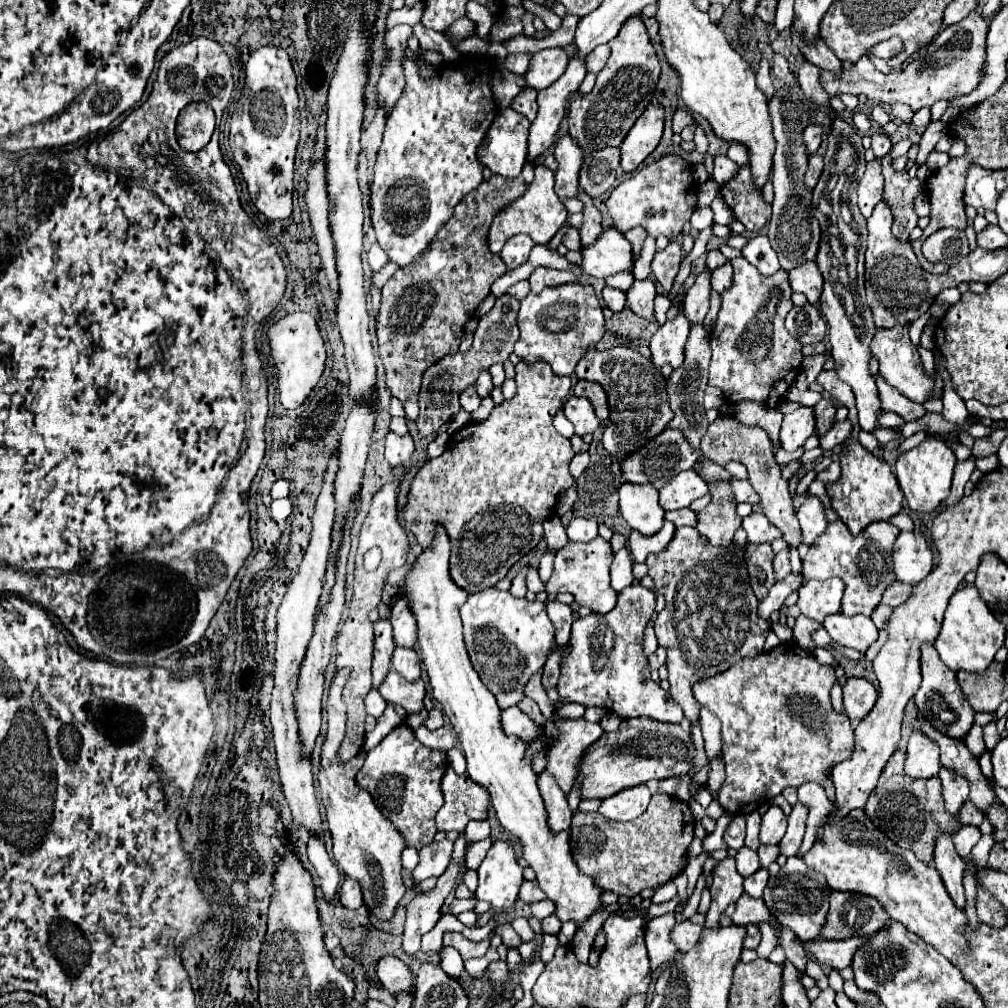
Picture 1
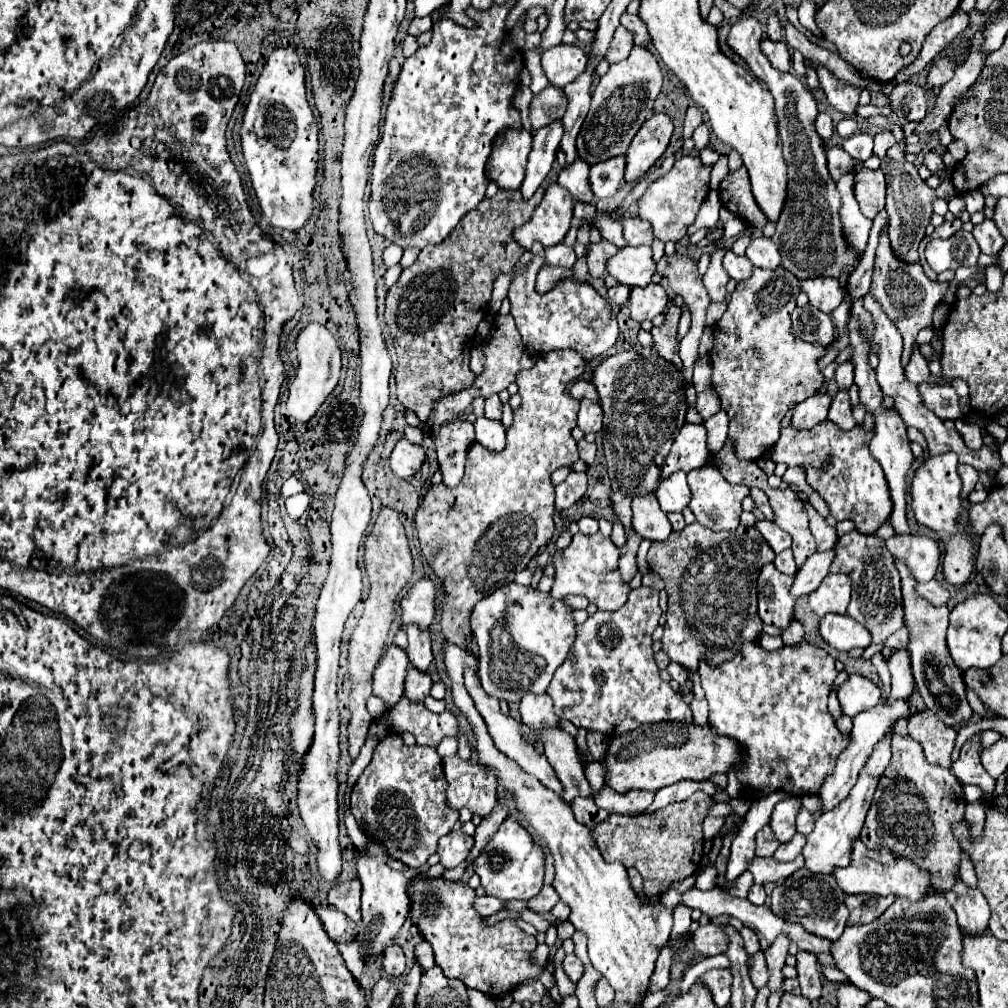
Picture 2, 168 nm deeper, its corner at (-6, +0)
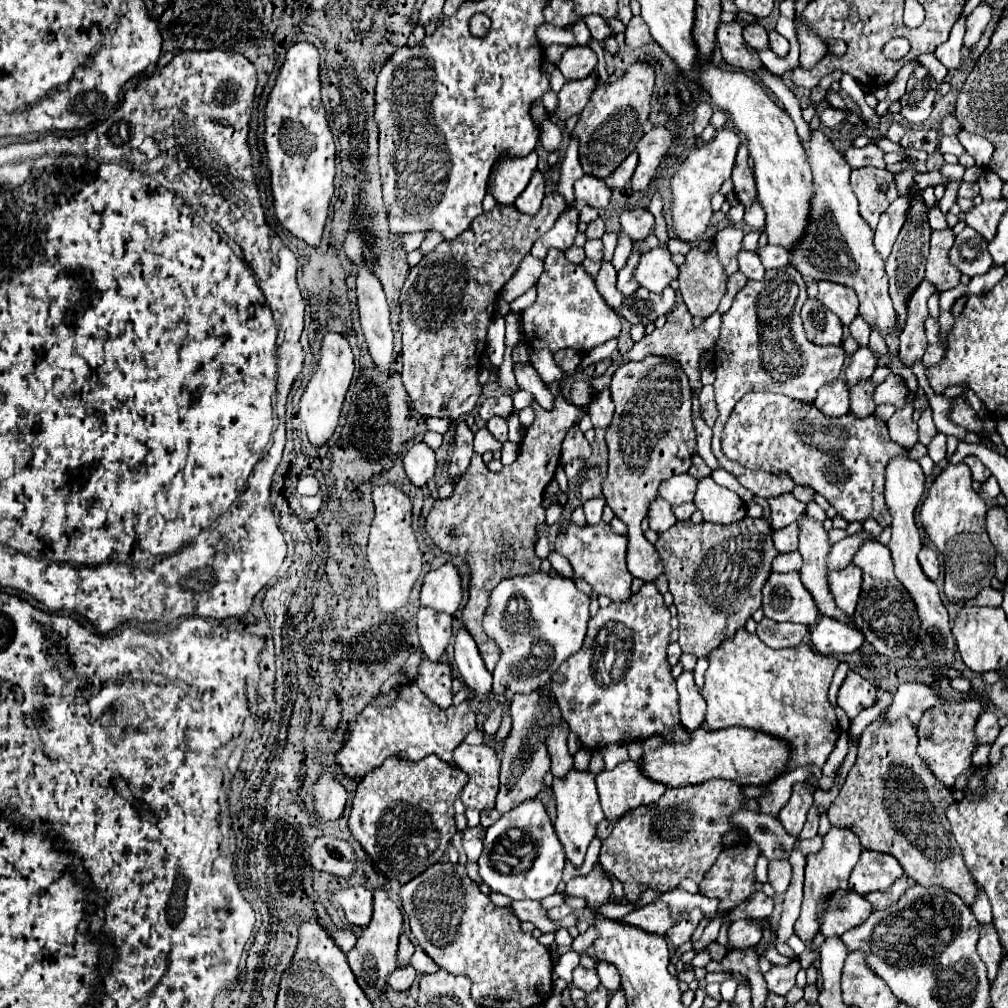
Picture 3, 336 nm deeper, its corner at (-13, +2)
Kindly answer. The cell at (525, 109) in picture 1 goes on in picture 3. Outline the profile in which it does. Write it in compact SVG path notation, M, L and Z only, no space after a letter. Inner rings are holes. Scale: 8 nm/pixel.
M595 74L587 76L583 80L573 80L573 82L565 82L565 86L561 88L561 92L557 92L557 108L555 108L555 116L565 122L567 118L583 112L589 96L595 90Z

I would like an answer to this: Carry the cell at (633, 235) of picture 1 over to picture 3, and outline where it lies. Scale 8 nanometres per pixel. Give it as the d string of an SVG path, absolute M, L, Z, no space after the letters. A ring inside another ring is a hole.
M633 208L621 214L621 228L631 240L645 240L653 232L653 214L643 208Z

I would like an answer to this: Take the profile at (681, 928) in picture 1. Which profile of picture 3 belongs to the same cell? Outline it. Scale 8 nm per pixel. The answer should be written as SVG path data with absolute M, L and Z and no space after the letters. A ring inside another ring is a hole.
M735 920L729 926L727 934L729 934L729 950L745 950L749 946L755 946L763 936L761 930L747 920Z

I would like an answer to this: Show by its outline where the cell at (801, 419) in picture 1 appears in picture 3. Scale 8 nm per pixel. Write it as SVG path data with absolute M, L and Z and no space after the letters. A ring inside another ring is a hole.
M839 378L827 386L823 386L817 392L817 398L813 402L825 416L843 416L849 412L849 388Z

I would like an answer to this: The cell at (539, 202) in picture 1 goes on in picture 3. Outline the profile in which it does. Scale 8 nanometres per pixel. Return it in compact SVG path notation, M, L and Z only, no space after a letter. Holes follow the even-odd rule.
M569 206L555 222L555 226L551 230L547 230L531 248L531 254L535 258L545 258L549 248L559 248L559 250L567 250L569 246L573 246L573 240L577 236L577 224L579 224L579 212Z

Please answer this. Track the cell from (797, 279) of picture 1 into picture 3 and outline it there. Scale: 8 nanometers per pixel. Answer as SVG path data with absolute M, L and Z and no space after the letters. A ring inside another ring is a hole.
M819 282L819 294L817 298L839 316L843 326L849 326L857 314L859 300L853 292L853 288L847 288L843 284L831 284L831 282Z

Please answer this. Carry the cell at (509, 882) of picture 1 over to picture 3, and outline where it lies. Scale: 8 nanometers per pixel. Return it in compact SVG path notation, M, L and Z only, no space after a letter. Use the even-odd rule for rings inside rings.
M527 800L523 804L519 804L517 808L513 808L511 812L503 814L499 820L491 825L487 830L483 843L483 854L479 858L479 876L483 878L485 884L489 884L489 888L493 892L501 892L513 900L541 900L549 894L555 894L555 888L561 880L561 870L563 870L563 862L565 862L565 852L563 846L559 844L559 838L555 836L555 828L549 820L549 814L545 810L545 806L541 804L541 800ZM509 828L519 828L523 832L529 834L529 838L533 840L533 846L537 846L537 856L535 856L535 862L529 870L521 872L521 874L507 874L503 876L501 872L495 870L495 866L491 864L491 851L494 848L496 839L500 838L502 834L505 834Z

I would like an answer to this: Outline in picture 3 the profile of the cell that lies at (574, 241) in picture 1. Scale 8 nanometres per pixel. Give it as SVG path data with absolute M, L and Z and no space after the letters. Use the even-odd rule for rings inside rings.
M597 218L597 220L593 220L593 222L589 222L589 226L587 226L587 238L591 240L591 238L601 238L603 234L605 234L605 224L603 224L603 220L601 218Z

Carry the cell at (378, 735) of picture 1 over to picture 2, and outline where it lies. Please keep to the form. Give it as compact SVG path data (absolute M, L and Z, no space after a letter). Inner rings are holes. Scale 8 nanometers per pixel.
M398 646L390 650L380 660L380 666L374 670L374 696L382 698L388 708L394 706L404 694L404 674L408 670L408 656Z

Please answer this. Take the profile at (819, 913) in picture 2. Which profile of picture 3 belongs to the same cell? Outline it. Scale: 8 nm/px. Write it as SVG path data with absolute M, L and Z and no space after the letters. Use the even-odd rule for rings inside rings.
M835 890L833 894L829 894L829 898L823 904L823 916L819 920L819 926L825 936L841 936L847 930L863 924L869 918L869 914L871 914L871 904L863 896L859 896L853 890Z

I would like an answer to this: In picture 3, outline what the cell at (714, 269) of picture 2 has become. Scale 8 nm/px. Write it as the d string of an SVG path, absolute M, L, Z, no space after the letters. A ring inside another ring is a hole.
M727 226L715 238L715 242L717 242L717 256L719 256L719 262L723 264L727 276L737 272L737 252L741 250L743 236L745 234L743 234L741 228Z

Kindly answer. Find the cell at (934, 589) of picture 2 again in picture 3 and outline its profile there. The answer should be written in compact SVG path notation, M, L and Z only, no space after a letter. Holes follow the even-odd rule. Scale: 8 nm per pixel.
M985 588L981 590L981 594L973 600L967 600L967 606L1001 606L1003 602L1003 592L1001 590L995 590L995 588Z

